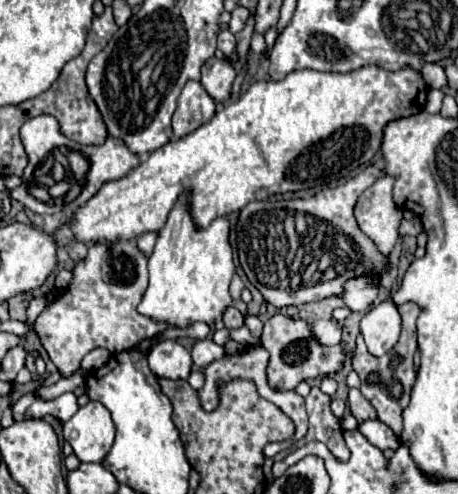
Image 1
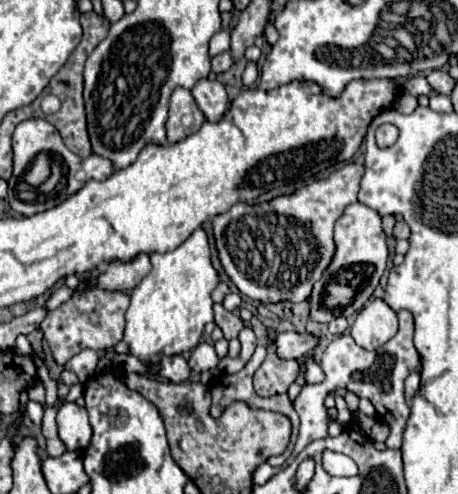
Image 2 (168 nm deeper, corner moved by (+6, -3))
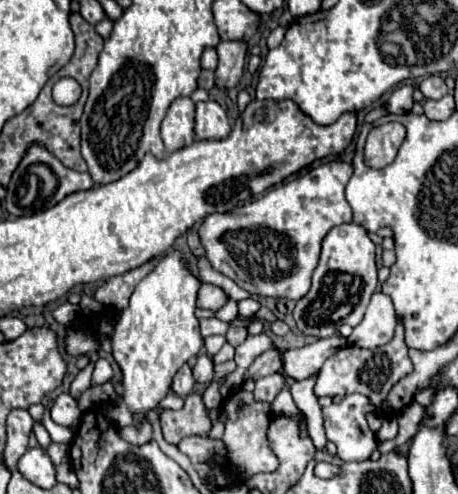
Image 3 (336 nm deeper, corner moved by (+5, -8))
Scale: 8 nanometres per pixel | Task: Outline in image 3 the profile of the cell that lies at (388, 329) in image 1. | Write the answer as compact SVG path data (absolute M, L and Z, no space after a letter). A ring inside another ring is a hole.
M375 292L371 296L363 322L353 328L349 342L353 346L373 350L377 346L387 344L393 338L395 324L397 324L397 318L395 318L393 302L383 292Z

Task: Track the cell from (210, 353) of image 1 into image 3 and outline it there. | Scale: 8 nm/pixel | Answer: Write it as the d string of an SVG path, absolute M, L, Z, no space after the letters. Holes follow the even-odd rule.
M201 354L197 358L197 364L193 366L193 376L197 382L209 384L213 380L213 360L207 354Z

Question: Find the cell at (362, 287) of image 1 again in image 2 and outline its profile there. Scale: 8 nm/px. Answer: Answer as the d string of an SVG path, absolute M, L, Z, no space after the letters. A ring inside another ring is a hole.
M360 201L348 205L342 217L336 221L334 241L336 241L334 261L324 271L322 279L314 283L310 295L310 315L314 321L320 323L330 323L338 315L350 317L352 313L360 311L364 303L372 297L382 273L386 271L388 261L388 245L386 235L382 231L382 217L378 215L378 211L364 207L364 203Z

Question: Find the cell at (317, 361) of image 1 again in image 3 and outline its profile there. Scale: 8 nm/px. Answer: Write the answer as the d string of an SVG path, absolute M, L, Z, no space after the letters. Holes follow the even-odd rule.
M271 374L271 376L265 376L265 378L259 378L255 382L255 400L257 402L273 402L275 396L279 394L279 390L287 386L285 378L281 378L281 374Z

